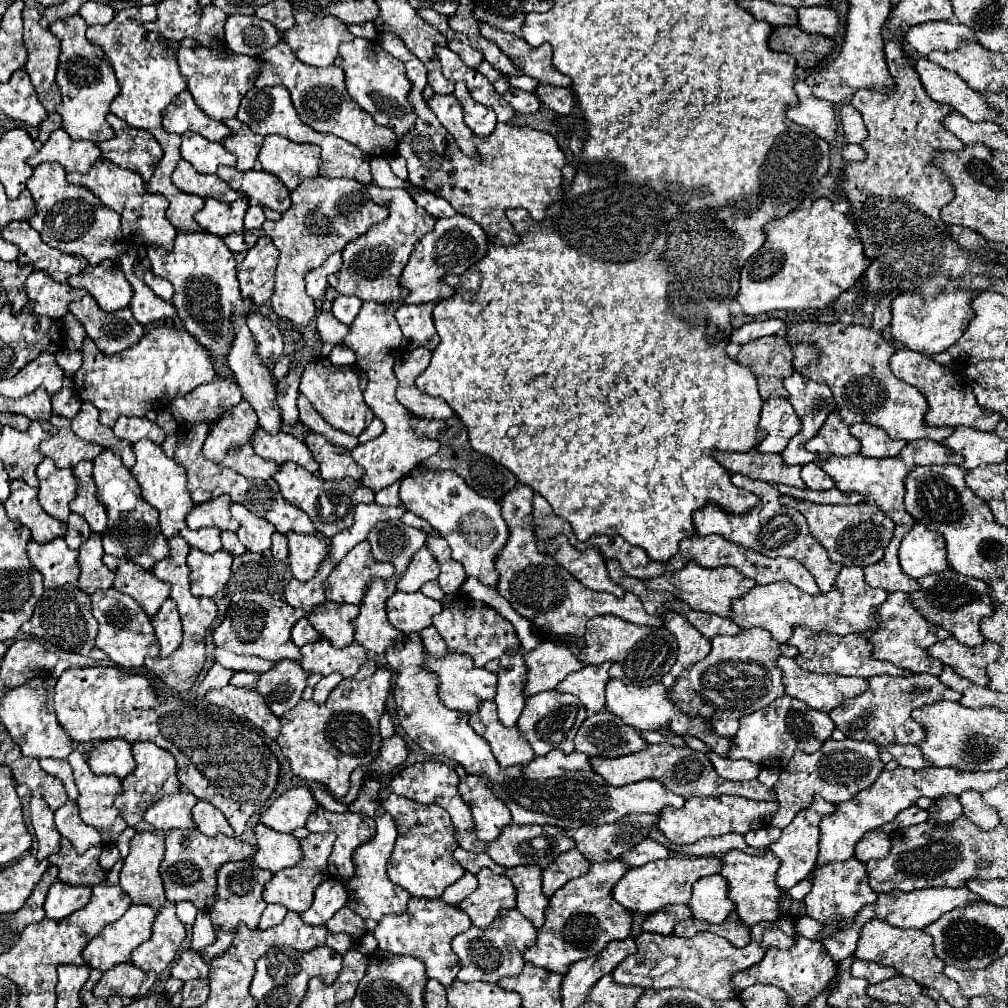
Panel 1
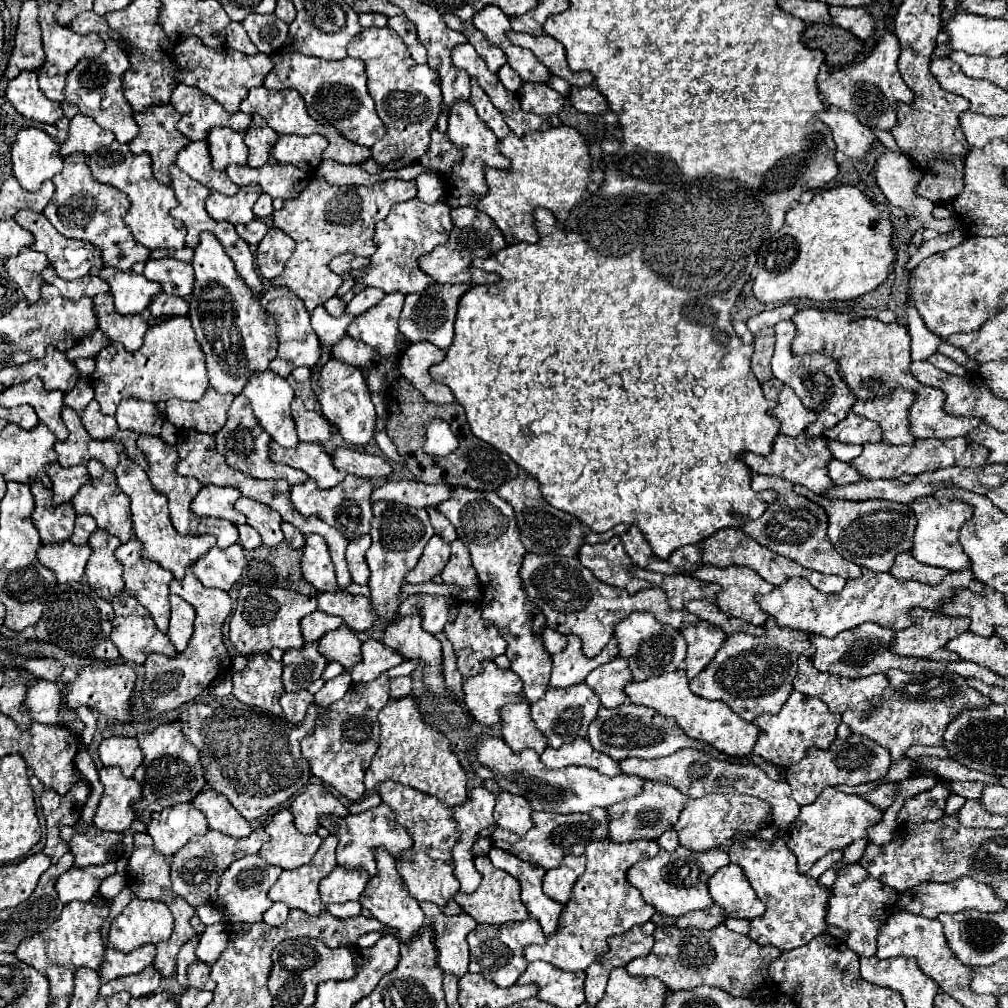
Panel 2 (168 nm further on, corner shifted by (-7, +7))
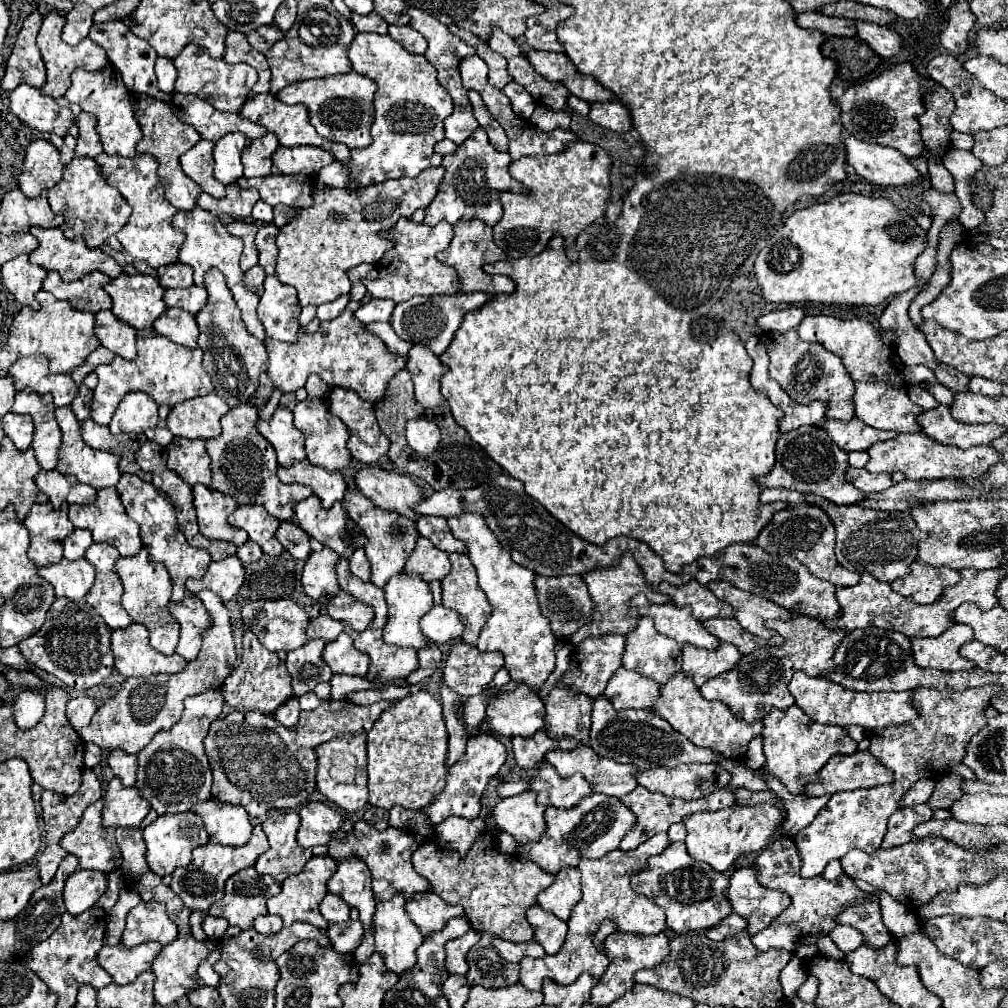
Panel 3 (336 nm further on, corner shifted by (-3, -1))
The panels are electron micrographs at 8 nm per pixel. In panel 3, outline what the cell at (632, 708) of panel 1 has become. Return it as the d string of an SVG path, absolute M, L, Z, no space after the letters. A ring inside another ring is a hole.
M675 673L667 681L667 685L663 685L661 697L655 703L653 711L657 715L663 715L679 733L683 733L697 747L711 749L711 751L731 757L731 759L743 759L749 741L753 737L757 737L763 729L761 721L743 723L743 719L735 719L735 715L731 715L731 711L725 703L703 699L703 695L699 693L699 687L685 673Z

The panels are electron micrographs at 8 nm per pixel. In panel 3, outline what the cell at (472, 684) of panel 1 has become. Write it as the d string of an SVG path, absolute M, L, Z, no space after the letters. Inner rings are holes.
M519 685L513 693L507 695L493 695L487 705L487 719L493 733L505 735L505 737L531 737L535 731L545 729L545 707L541 697L531 691L531 687Z

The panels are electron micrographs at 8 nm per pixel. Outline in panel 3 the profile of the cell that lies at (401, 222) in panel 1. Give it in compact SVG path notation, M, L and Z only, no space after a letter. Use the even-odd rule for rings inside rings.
M399 219L399 223L387 233L387 239L395 241L395 247L387 251L387 255L377 263L379 277L375 281L365 281L367 291L377 299L391 299L395 303L403 303L413 295L453 295L459 293L459 277L455 269L437 261L437 253L447 249L453 239L453 227L449 223L439 223L435 227L415 225L409 219Z

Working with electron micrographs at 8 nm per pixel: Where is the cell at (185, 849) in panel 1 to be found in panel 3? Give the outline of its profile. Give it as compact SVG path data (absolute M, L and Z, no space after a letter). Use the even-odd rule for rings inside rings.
M261 825L253 827L253 837L249 839L247 845L241 847L227 847L227 845L217 845L217 843L207 843L203 847L197 847L193 851L193 861L187 867L181 867L175 871L175 875L171 875L171 883L169 887L183 899L183 903L193 909L193 911L207 911L215 901L219 901L223 897L223 885L225 881L235 875L237 871L245 869L245 867L253 867L257 857L261 853L265 853L269 847L267 837L261 829Z

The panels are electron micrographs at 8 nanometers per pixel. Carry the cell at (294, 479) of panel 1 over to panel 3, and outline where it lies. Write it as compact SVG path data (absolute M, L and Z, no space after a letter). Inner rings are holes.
M311 495L295 505L295 521L313 539L331 547L341 557L351 557L355 549L365 545L361 527L347 515L341 503L335 503L329 511L325 511L319 499Z

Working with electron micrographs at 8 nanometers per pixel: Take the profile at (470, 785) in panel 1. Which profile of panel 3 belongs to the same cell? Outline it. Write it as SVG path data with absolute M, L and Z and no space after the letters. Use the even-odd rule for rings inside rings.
M523 791L515 797L501 799L493 817L501 831L511 833L519 843L539 841L545 835L545 805L539 805L535 791Z

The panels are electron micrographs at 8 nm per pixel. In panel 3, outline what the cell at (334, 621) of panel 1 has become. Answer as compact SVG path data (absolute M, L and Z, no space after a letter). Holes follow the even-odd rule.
M341 591L335 599L327 603L327 611L333 619L347 623L357 633L365 631L367 625L373 621L373 609L345 591Z

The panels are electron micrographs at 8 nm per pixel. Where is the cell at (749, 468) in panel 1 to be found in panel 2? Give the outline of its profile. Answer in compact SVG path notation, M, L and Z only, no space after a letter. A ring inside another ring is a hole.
M777 435L773 449L769 455L757 455L757 453L741 453L739 459L753 471L753 473L765 473L765 475L775 475L775 477L783 477L791 483L797 485L805 485L807 489L811 489L813 493L821 493L823 489L831 487L833 481L827 477L827 463L831 461L831 453L827 449L827 439L819 437L819 439L807 439L805 435L799 437L785 437L785 435Z

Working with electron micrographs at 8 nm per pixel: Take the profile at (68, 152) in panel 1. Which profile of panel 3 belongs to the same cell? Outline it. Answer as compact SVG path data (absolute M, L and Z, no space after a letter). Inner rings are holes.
M81 111L77 117L77 127L79 127L79 139L77 139L77 157L97 157L103 153L99 133L95 129L95 115Z

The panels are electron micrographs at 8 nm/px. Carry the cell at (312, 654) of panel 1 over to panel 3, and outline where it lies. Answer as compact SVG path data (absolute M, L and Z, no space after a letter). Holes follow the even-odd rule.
M341 633L335 641L327 643L323 659L333 669L333 673L357 675L357 677L365 677L367 675L369 661L371 661L361 651L355 651L353 639L347 633Z

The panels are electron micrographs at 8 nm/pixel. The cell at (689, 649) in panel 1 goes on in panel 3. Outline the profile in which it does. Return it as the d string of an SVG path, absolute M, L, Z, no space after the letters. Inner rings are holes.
M721 643L715 651L685 645L681 657L683 673L689 675L701 687L705 681L731 671L731 667L735 667L735 663L741 659L741 653L739 649L731 647L731 643Z

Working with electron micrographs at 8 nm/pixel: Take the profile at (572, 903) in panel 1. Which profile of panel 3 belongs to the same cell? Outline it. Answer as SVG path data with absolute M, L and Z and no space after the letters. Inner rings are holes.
M659 833L651 837L649 841L641 843L633 851L611 851L601 859L583 859L577 867L581 871L581 885L583 885L583 899L575 905L571 911L571 917L567 921L569 933L567 941L561 947L559 953L555 955L545 955L541 959L523 959L521 961L521 985L531 989L531 991L541 991L543 979L551 979L559 985L569 985L573 983L581 973L591 973L591 975L603 975L607 969L607 955L593 945L593 937L599 929L599 925L605 919L611 919L617 923L619 931L627 933L637 933L637 935L659 935L663 933L665 927L665 911L657 907L651 899L645 895L639 895L631 889L631 877L647 865L647 859L651 855L661 855L669 847L667 833Z

